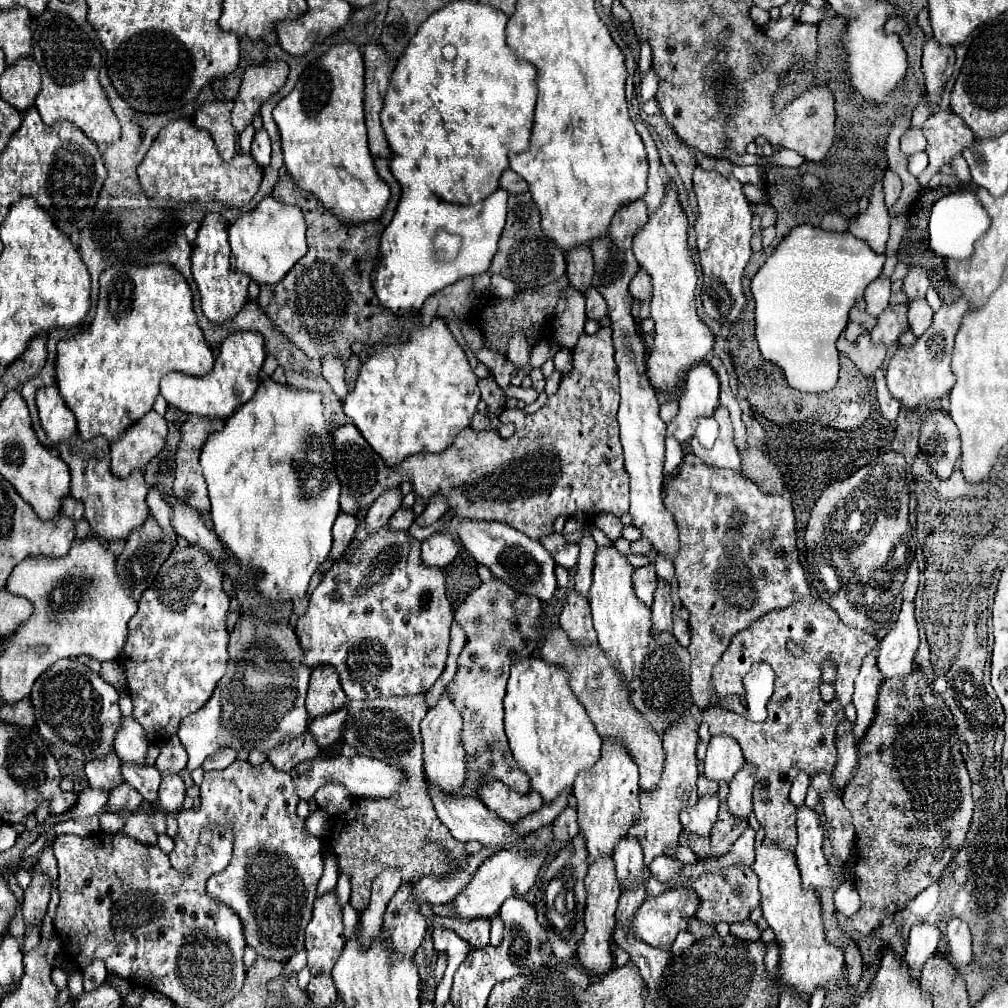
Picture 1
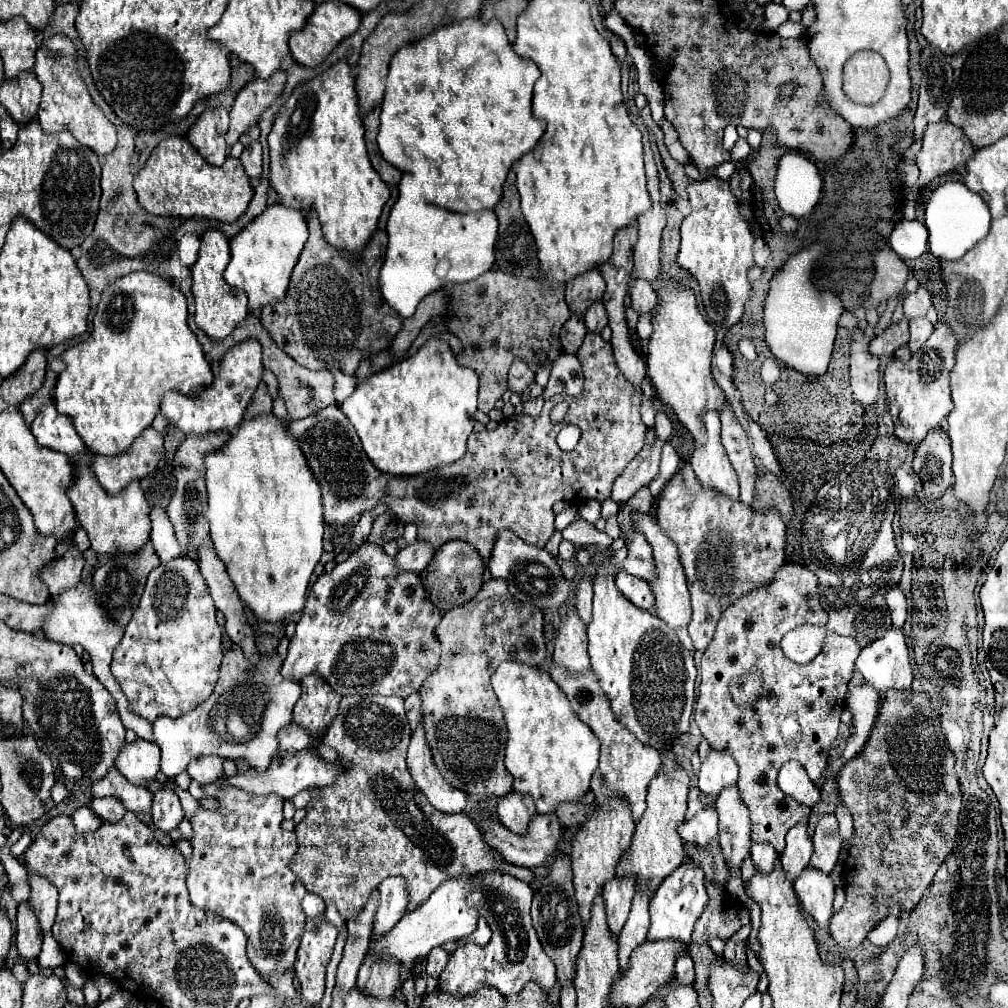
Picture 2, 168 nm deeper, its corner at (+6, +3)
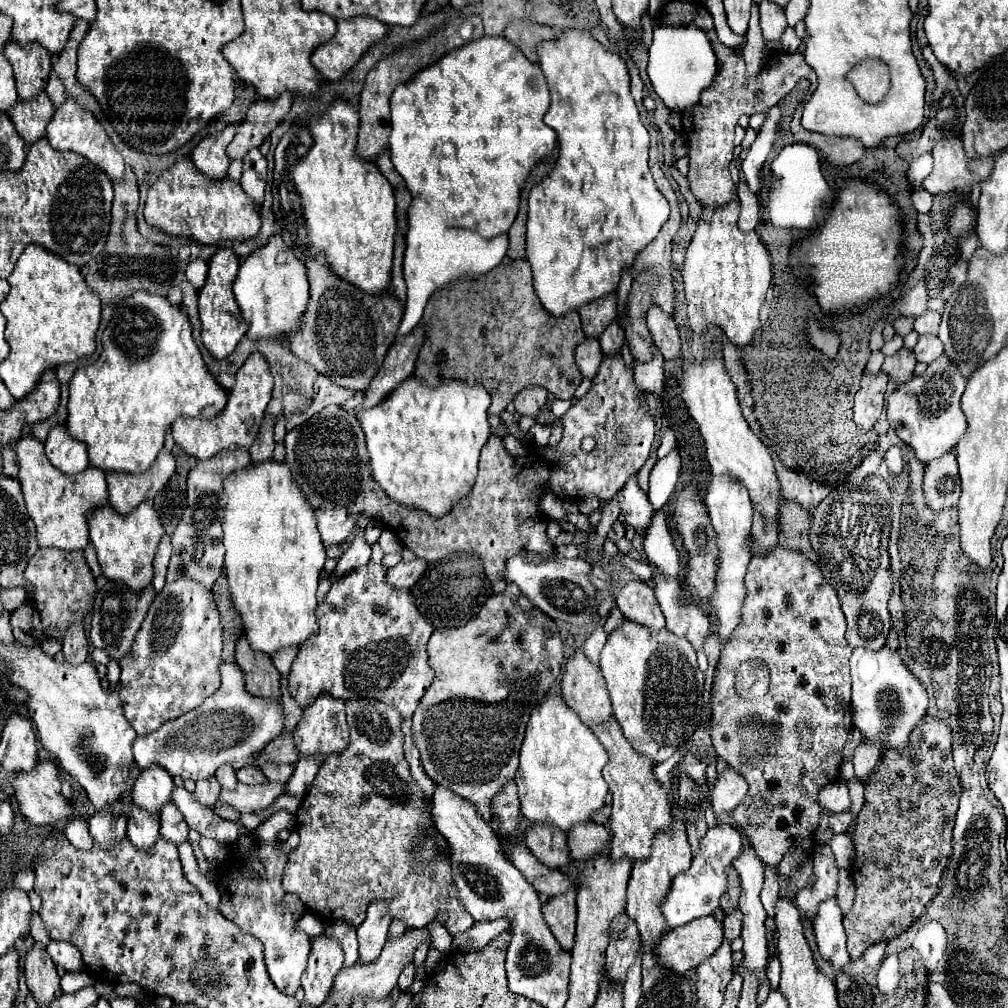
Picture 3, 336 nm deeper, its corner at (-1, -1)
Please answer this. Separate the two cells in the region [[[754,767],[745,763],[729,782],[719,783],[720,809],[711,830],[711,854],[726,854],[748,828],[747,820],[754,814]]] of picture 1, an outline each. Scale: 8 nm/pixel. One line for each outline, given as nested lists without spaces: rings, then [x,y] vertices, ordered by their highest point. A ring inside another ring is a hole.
[[[745,763],[743,767],[728,782],[727,807],[735,818],[749,820],[754,814],[753,790],[755,778],[753,777],[754,767]]]
[[[728,782],[719,783],[718,798],[720,798],[720,809],[717,820],[711,830],[711,854],[709,857],[726,854],[731,846],[736,843],[743,831],[748,828],[745,820],[735,818],[727,807]]]

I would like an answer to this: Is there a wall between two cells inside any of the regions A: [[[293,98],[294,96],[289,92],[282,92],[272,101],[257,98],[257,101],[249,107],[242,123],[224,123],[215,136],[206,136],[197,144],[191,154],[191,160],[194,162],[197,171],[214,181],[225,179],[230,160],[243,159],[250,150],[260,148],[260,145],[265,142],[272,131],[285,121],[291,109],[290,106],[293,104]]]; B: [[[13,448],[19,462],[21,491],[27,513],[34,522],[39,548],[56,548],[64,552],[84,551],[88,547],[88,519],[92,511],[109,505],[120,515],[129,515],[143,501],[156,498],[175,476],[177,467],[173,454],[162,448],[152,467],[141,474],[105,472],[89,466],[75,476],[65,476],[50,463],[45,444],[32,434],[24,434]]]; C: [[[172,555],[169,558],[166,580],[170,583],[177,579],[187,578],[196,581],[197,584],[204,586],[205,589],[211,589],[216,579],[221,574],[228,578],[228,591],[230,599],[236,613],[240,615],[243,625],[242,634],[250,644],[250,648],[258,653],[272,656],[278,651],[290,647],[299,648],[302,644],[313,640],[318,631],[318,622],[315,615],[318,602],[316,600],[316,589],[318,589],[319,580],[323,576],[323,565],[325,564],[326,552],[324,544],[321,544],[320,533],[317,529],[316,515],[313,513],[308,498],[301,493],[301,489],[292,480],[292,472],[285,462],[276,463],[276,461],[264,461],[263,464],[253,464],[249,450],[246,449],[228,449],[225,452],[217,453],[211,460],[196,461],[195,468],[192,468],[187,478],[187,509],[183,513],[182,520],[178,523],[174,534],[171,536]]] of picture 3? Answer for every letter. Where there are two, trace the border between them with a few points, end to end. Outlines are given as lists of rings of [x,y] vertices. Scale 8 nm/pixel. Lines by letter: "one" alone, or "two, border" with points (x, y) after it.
A: two, border (237, 124), (233, 138), (225, 148), (225, 153), (231, 159)
B: two, border (105, 472), (107, 488), (109, 504)
C: two, border (252, 463), (248, 468), (233, 472), (222, 484), (226, 498), (221, 522), (224, 572)

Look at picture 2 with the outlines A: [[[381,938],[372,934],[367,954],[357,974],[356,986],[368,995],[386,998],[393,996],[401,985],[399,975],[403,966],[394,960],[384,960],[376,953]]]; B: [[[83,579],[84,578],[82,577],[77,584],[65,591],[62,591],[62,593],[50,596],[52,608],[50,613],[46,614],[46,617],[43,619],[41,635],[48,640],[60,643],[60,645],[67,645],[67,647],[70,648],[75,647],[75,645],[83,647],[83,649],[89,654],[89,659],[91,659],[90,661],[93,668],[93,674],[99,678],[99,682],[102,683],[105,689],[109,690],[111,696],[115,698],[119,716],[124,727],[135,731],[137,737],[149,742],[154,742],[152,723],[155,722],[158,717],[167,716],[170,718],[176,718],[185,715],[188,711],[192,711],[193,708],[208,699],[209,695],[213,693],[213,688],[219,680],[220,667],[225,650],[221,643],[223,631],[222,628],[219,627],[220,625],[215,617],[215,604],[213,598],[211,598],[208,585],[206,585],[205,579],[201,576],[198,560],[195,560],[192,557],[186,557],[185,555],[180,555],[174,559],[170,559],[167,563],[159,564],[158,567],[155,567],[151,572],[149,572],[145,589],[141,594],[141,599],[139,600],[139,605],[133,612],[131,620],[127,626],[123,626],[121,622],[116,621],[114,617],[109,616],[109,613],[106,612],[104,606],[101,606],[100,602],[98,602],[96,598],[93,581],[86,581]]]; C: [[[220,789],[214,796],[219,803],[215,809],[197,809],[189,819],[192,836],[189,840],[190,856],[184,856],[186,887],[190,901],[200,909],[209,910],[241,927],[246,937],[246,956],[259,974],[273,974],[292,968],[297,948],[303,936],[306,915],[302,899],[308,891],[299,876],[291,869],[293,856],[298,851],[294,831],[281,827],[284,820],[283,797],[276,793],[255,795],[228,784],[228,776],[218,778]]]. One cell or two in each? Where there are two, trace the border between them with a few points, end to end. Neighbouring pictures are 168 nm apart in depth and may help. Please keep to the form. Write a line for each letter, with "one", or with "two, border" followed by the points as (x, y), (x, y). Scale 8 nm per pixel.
A: one
B: two, border (125, 626), (120, 641), (112, 652), (109, 670), (125, 695), (130, 710), (151, 723)
C: one

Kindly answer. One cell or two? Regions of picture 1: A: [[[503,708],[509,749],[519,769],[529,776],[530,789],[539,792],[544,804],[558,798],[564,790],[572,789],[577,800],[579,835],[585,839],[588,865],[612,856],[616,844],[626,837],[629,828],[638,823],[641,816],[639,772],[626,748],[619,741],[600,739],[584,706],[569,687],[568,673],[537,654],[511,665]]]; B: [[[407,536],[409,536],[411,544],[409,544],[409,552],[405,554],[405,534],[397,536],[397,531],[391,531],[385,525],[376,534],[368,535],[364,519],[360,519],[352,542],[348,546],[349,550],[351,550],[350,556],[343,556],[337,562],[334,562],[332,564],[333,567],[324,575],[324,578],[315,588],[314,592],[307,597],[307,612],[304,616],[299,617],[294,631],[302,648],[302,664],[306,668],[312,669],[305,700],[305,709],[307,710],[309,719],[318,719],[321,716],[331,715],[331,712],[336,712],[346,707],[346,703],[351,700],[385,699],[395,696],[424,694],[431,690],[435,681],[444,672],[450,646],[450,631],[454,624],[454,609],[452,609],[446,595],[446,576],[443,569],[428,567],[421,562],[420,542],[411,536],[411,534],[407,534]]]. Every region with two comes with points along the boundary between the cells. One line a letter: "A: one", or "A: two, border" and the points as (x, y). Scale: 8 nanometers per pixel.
A: two, border (602, 741), (598, 760), (591, 767), (583, 769), (575, 777), (572, 788)
B: two, border (312, 669), (319, 664), (331, 666), (338, 676), (342, 691), (348, 700)

